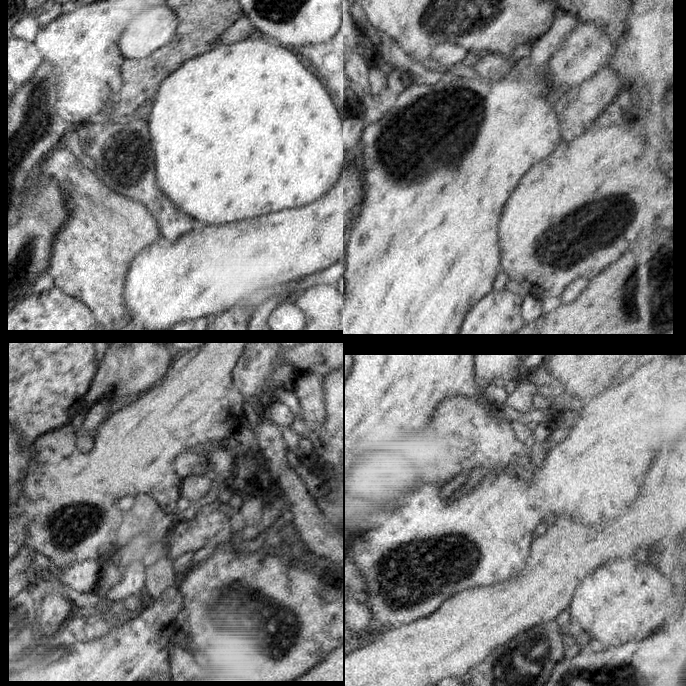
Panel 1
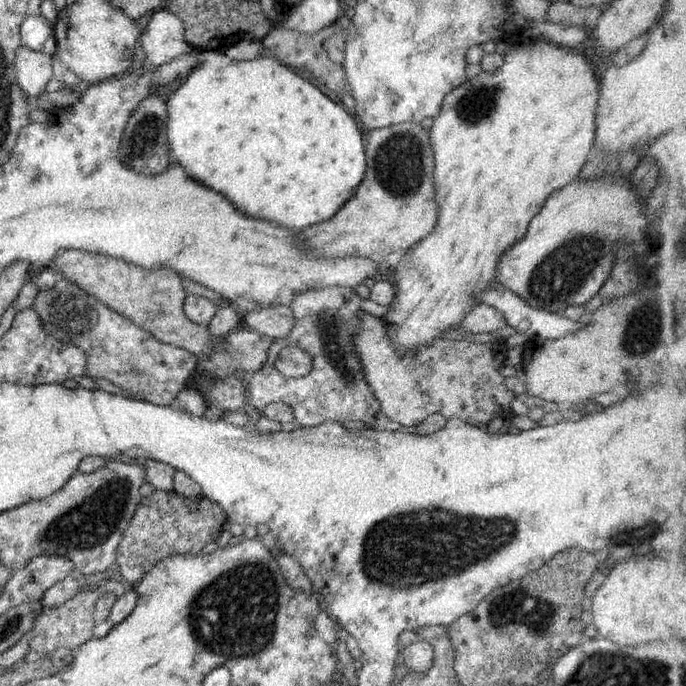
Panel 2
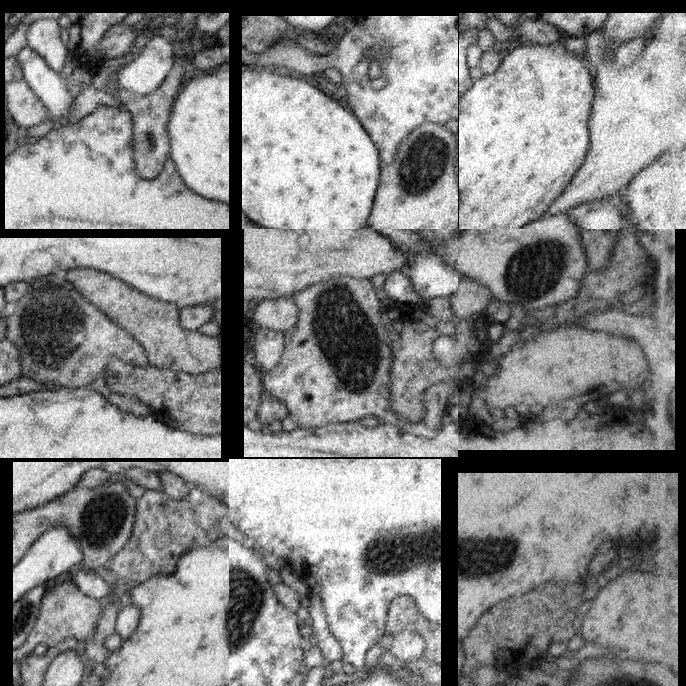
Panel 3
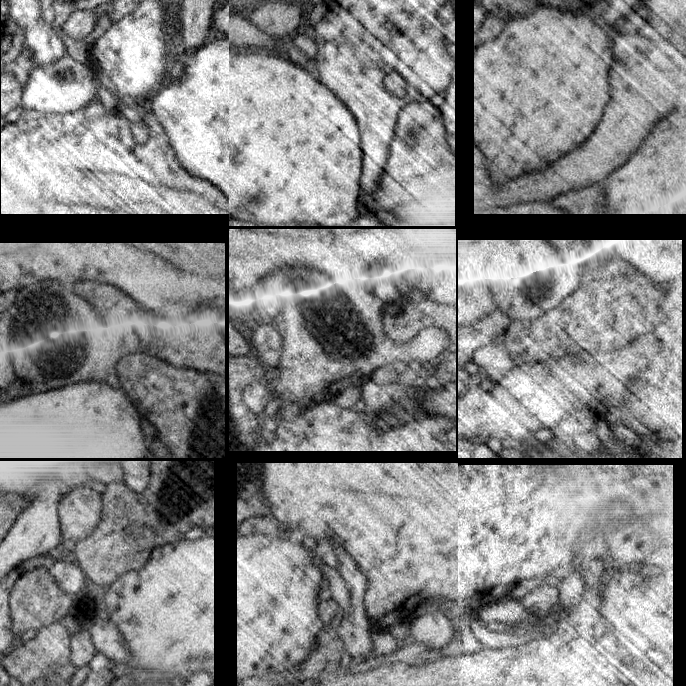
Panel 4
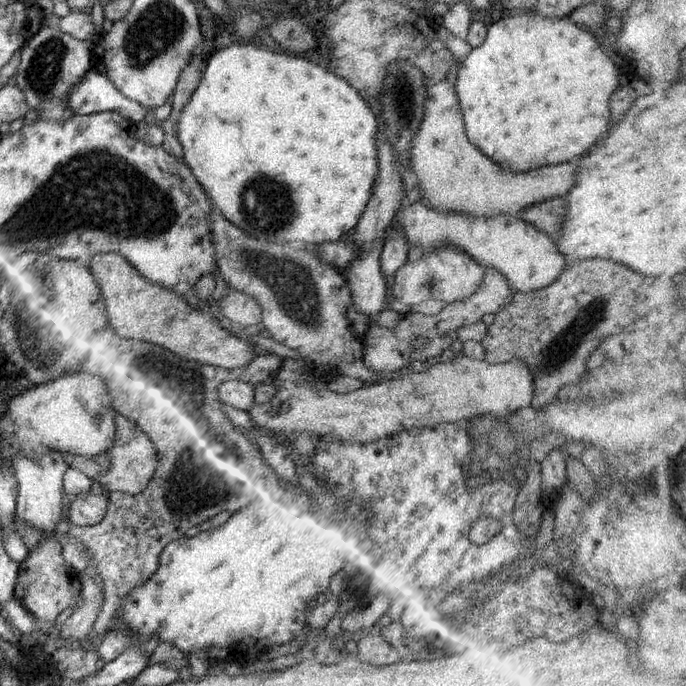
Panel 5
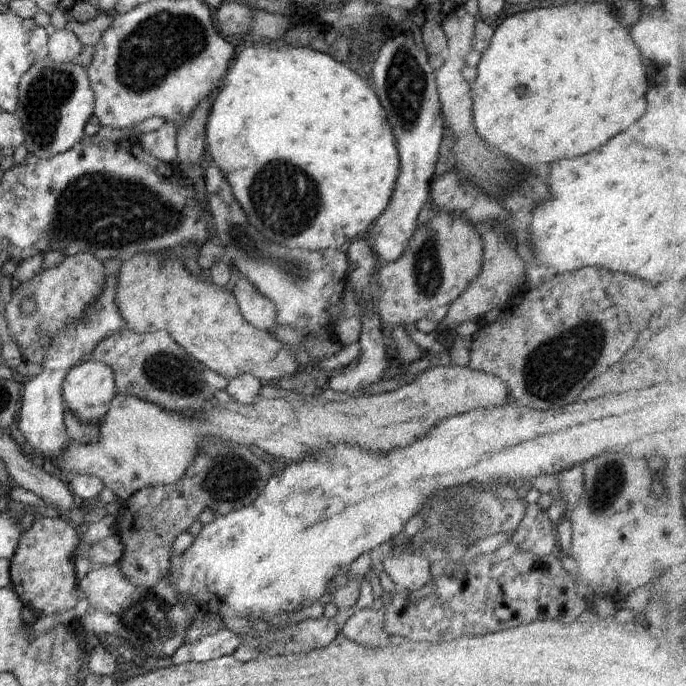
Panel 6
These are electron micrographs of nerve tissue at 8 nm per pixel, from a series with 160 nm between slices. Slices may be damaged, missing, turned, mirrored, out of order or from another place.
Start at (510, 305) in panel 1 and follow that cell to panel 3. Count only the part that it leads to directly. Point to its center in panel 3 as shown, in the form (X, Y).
(462, 300)

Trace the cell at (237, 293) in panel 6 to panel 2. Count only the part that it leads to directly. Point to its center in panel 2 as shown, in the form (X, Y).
(275, 322)

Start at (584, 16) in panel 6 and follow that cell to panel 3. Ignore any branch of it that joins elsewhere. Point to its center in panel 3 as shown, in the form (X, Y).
(514, 143)

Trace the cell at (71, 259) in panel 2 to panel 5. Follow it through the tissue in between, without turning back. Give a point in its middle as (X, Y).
(138, 309)

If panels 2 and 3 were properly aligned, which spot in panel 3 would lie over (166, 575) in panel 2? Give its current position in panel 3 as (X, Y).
(177, 578)

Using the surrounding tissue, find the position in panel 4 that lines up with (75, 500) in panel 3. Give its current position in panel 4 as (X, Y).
(56, 497)

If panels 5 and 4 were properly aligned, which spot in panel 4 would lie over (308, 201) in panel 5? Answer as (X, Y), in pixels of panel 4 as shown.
(306, 195)

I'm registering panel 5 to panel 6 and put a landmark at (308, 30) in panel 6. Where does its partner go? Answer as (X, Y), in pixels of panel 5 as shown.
(296, 32)

